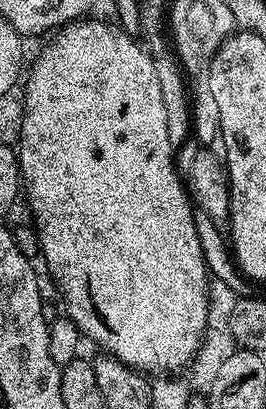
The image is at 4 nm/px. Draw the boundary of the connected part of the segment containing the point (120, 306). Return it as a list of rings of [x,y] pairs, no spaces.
[[[81,18],[63,25],[51,37],[53,40],[41,50],[40,57],[32,64],[32,69],[27,69],[26,79],[22,84],[24,117],[18,143],[22,188],[26,193],[26,200],[28,196],[26,204],[31,211],[36,232],[40,235],[40,256],[48,267],[57,290],[64,295],[64,304],[68,307],[67,319],[75,322],[87,339],[89,336],[94,343],[101,344],[104,347],[101,349],[107,355],[116,357],[126,366],[143,374],[176,374],[179,373],[176,372],[179,368],[184,370],[191,365],[207,330],[210,272],[207,262],[204,261],[204,244],[200,241],[200,232],[196,229],[195,218],[192,217],[193,203],[185,191],[180,173],[176,171],[174,141],[170,138],[166,105],[162,102],[162,86],[158,86],[152,57],[115,23],[103,24],[100,20],[92,19]]]

